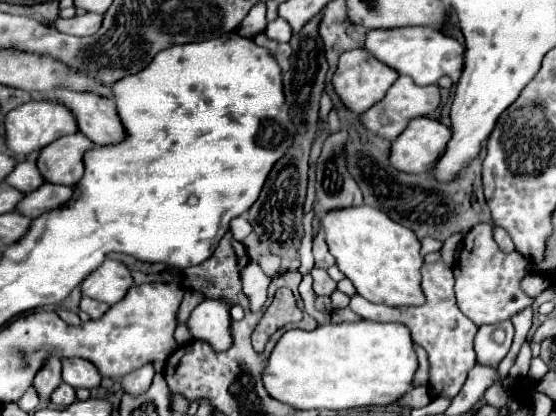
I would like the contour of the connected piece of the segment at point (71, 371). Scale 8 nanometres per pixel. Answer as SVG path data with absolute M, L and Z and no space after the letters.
M73 357L73 359L63 359L61 363L63 363L63 381L69 383L71 387L95 389L101 385L101 373L91 361Z

